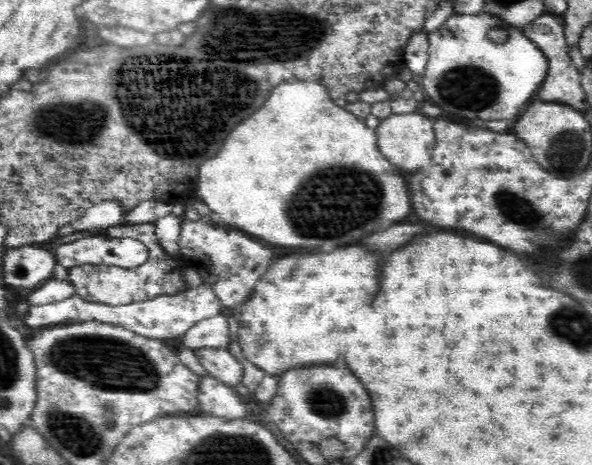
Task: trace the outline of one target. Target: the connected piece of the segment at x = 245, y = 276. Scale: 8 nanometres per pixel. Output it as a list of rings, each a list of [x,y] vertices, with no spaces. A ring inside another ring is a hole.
[[[184,215],[178,237],[179,255],[194,268],[221,300],[224,306],[235,308],[254,292],[256,284],[274,260],[272,248],[266,248],[261,239],[256,239],[236,228],[223,226],[217,220],[209,223],[209,219],[191,220]]]

